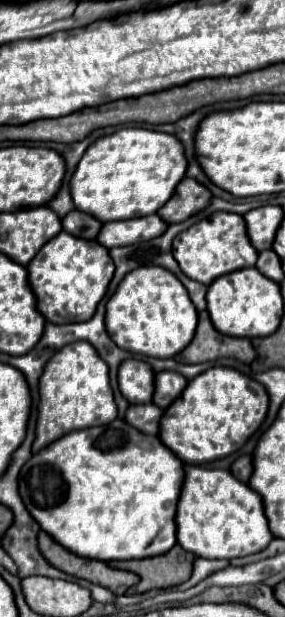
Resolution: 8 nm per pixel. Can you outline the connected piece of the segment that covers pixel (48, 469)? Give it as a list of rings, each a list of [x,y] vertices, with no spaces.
[[[124,419],[104,427],[72,431],[36,453],[20,471],[20,497],[40,527],[60,545],[86,559],[122,561],[156,557],[176,545],[176,507],[184,463],[154,435],[132,429]]]

